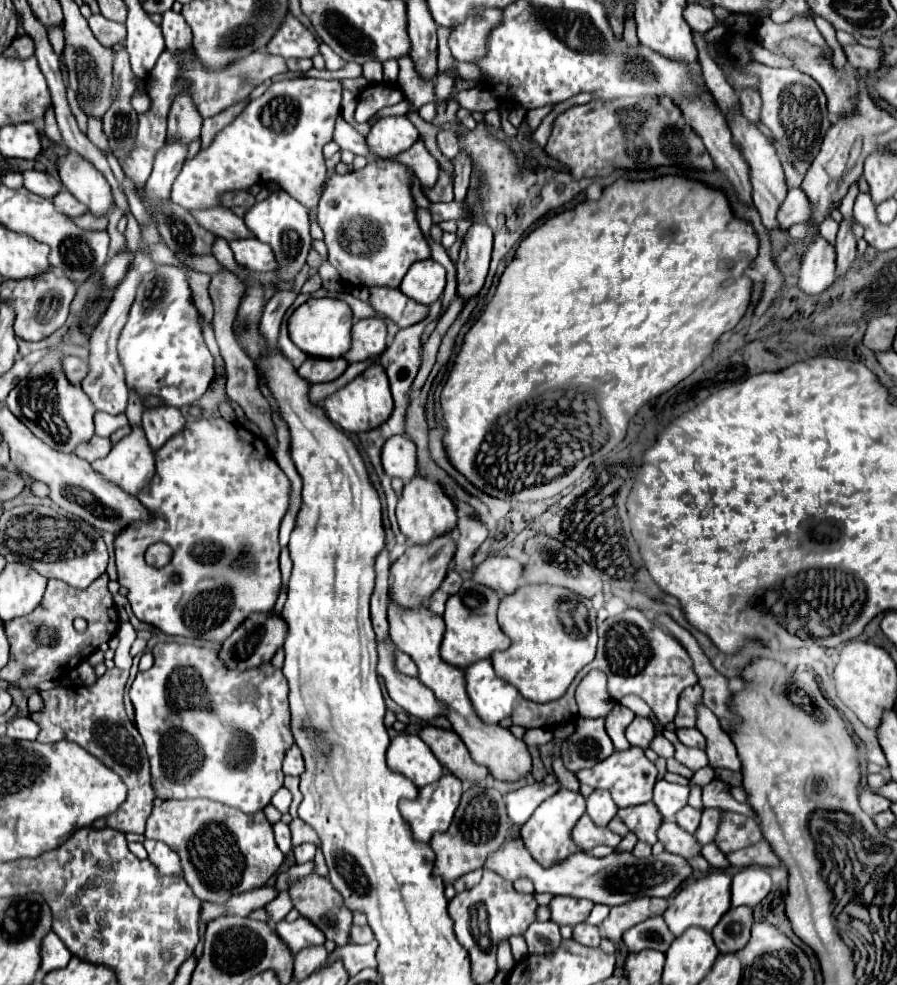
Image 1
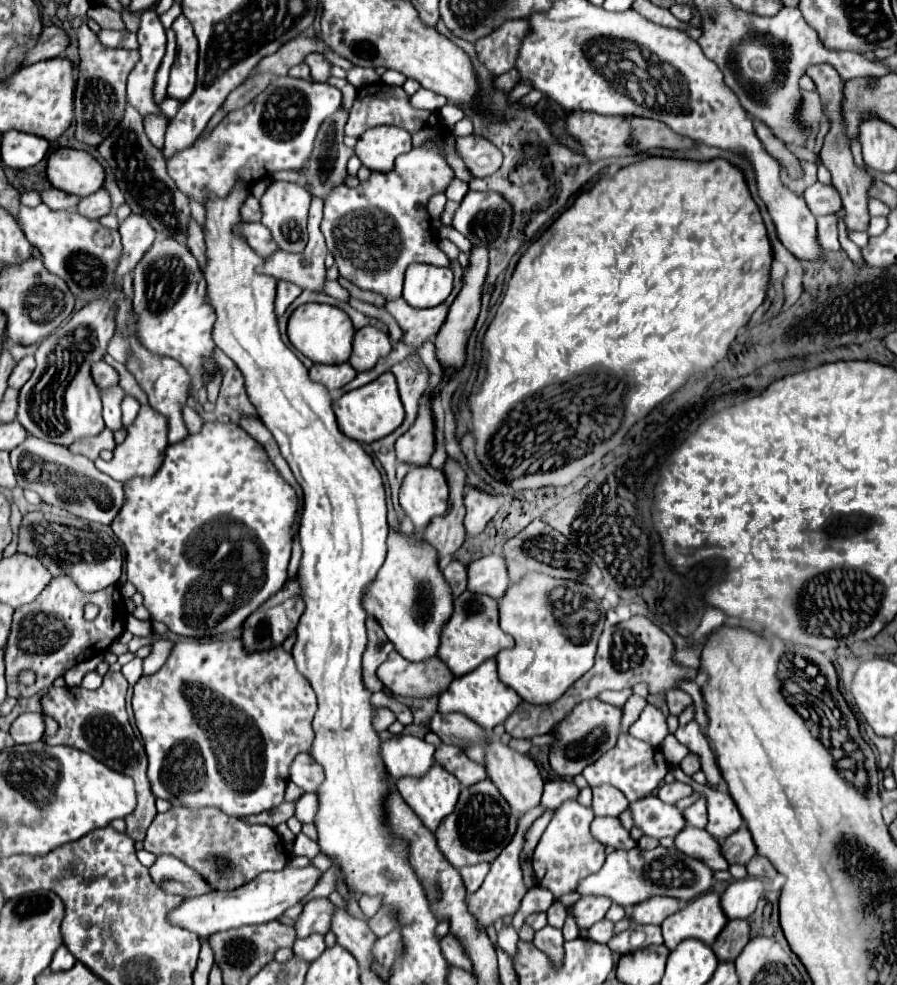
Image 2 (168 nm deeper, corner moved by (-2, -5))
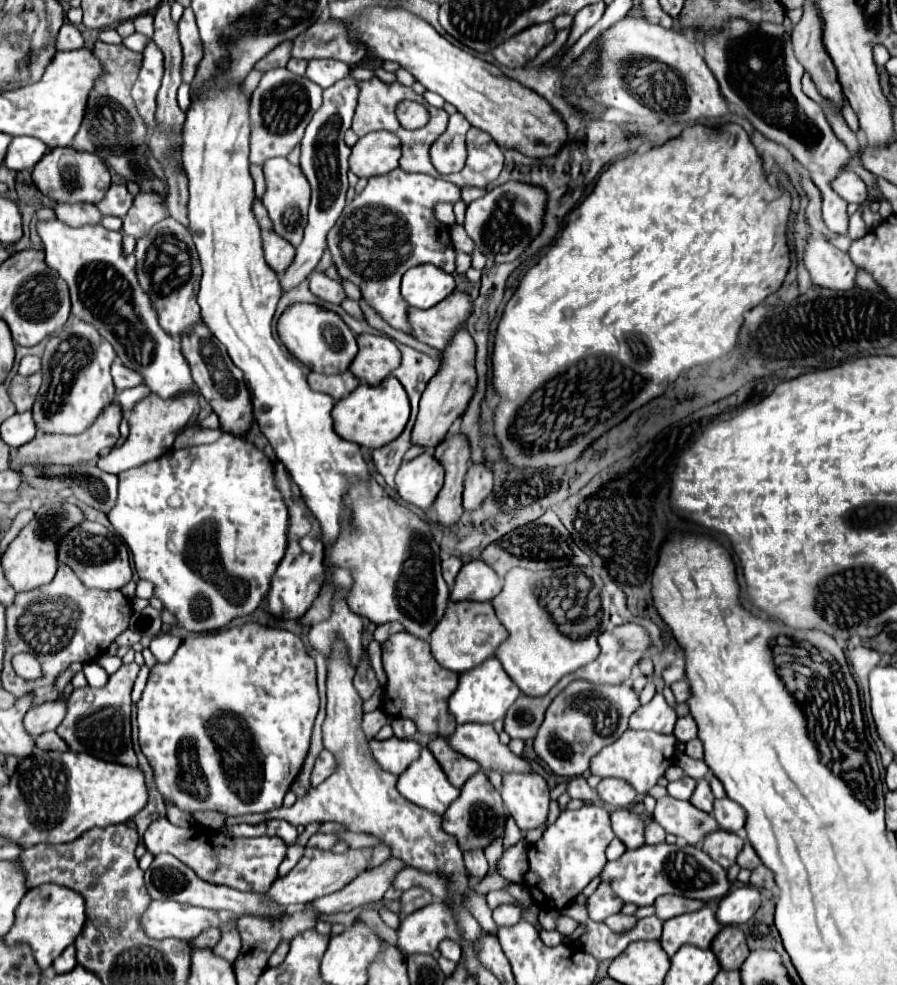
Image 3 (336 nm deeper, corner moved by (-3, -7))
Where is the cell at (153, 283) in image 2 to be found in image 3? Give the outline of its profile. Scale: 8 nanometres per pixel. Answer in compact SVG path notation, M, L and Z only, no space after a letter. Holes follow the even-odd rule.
M166 217L156 223L148 235L136 243L136 275L142 291L150 297L154 311L158 313L160 327L170 337L180 337L194 325L202 323L200 307L196 303L200 285L200 261L192 235L186 227Z

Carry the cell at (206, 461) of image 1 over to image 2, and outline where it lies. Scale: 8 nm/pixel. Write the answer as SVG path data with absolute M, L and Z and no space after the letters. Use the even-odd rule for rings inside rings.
M205 423L201 433L187 435L183 441L167 447L161 469L153 477L135 477L133 481L125 481L123 491L125 491L125 501L121 511L113 519L111 529L125 545L127 577L137 587L137 591L145 597L145 607L151 611L153 621L165 623L173 633L201 639L201 637L213 637L237 629L259 605L263 605L271 595L275 595L287 581L287 567L291 559L291 521L295 519L297 513L297 495L293 487L287 481L283 481L281 475L275 471L263 445L257 443L237 423Z

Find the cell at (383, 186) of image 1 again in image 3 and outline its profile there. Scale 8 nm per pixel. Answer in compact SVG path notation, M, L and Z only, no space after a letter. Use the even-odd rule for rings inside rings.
M400 167L382 177L368 179L368 185L362 193L358 193L342 211L340 219L328 233L328 249L332 253L334 265L342 279L352 281L360 287L364 301L374 307L392 327L410 333L406 323L406 301L400 295L400 279L402 275L422 263L432 263L446 273L454 273L454 245L450 239L450 229L434 219L434 205L438 201L456 203L460 199L460 189L444 179L434 179L424 173L406 173Z

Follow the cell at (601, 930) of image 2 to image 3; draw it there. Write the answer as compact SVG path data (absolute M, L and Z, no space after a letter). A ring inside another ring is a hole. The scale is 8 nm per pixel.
M616 913L616 915L612 915L612 917L608 917L606 921L604 921L612 931L616 931L616 933L622 933L622 931L630 931L630 927L634 927L634 923L636 923L636 917L634 915L622 915L622 913Z

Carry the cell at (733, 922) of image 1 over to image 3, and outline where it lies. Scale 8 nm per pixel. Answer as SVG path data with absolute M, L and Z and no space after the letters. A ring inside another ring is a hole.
M738 925L722 927L710 949L718 957L722 969L740 969L740 965L746 961L746 955L750 953L744 931Z

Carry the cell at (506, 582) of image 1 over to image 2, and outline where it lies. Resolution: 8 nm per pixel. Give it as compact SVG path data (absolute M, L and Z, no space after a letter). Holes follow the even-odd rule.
M501 555L481 557L467 567L467 589L501 599L509 587L505 559Z

